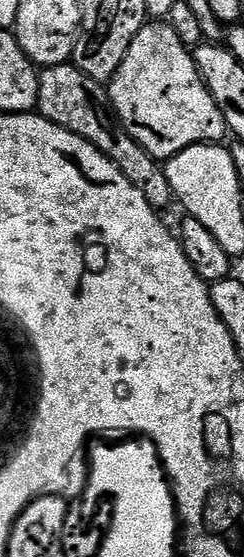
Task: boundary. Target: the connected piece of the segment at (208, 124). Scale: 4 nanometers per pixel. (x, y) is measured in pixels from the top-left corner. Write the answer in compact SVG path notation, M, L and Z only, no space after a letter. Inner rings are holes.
M168 21L146 22L135 41L131 41L131 49L127 49L123 65L107 84L107 99L111 104L112 114L123 124L125 132L151 158L158 161L168 161L172 155L178 155L183 149L196 143L220 144L224 140L221 138L226 138L227 135L223 113L219 113L215 97L211 97L211 93L205 88L190 48L185 47Z

